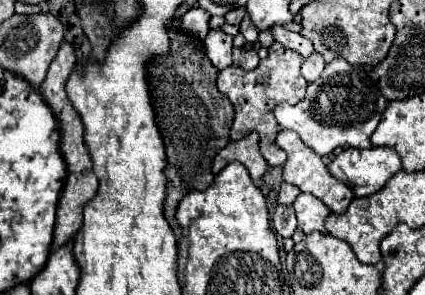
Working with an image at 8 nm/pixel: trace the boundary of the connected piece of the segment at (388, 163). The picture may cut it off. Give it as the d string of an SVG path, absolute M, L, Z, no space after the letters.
M370 147L364 151L346 149L328 165L332 177L338 179L338 171L344 175L344 183L352 189L354 197L368 197L380 191L400 169L398 153L388 147Z

